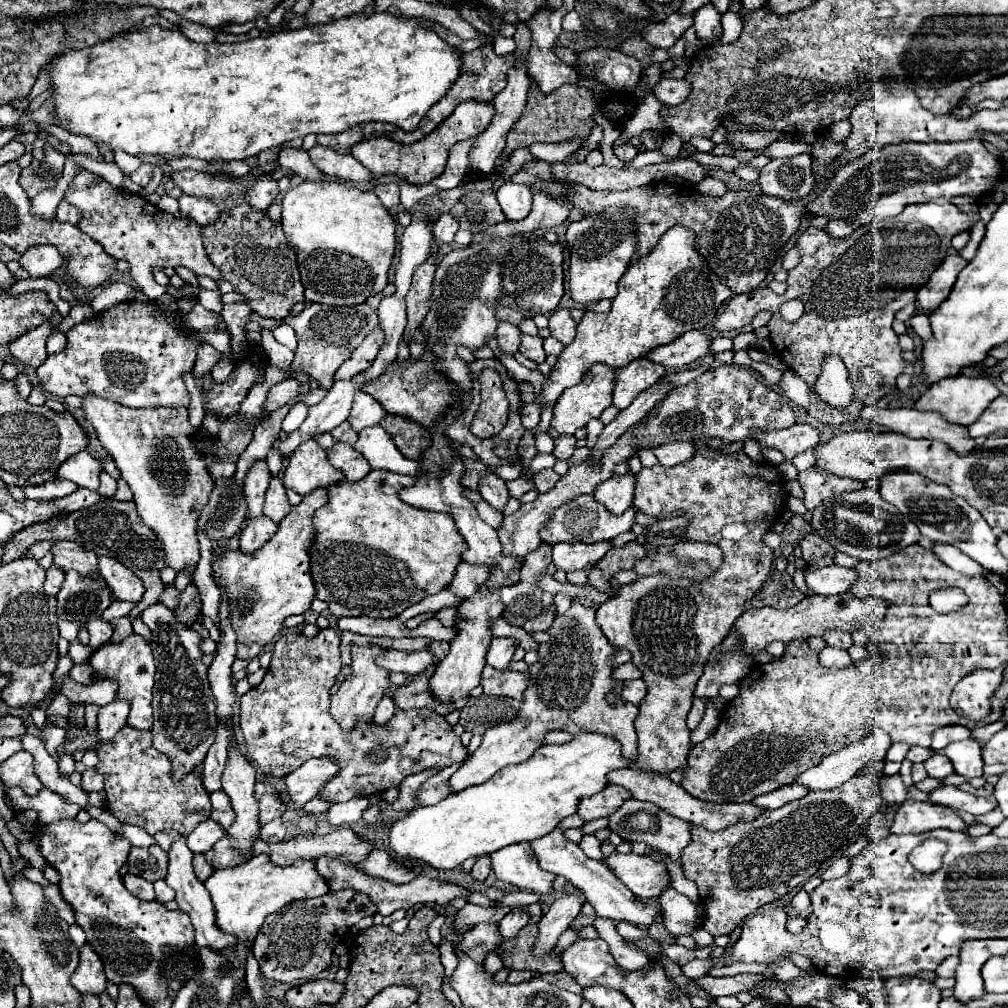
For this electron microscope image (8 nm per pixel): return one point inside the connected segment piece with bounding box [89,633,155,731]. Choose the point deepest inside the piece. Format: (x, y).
(131, 663)

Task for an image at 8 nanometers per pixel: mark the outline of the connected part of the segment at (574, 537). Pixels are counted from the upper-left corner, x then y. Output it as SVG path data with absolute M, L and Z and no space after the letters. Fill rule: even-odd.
M579 495L579 499L573 499L565 505L561 505L559 509L553 511L553 515L549 517L549 521L541 527L539 535L545 543L597 543L597 541L611 541L615 539L619 533L631 531L633 523L635 523L635 507L629 507L623 515L613 515L607 511L607 507L603 507L603 503L597 503L593 499L593 495Z

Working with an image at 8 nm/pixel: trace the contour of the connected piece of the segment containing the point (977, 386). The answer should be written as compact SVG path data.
M959 375L953 379L943 379L937 385L933 385L929 391L925 391L925 395L915 403L915 409L937 411L943 417L947 417L949 421L967 427L967 425L975 423L975 419L979 419L981 411L985 411L997 395L999 395L999 389L989 379L971 379L971 377Z

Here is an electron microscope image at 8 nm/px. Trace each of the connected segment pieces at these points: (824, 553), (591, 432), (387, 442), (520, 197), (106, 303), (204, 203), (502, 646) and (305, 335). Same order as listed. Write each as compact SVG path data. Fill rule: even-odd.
M807 535L805 539L801 539L799 545L803 549L803 561L807 563L807 567L821 569L833 563L835 549L827 541L823 541L819 535Z
M591 419L591 423L587 423L587 439L585 439L585 447L587 449L591 449L597 443L597 437L603 431L603 427L605 425L599 419Z
M367 427L359 431L359 439L353 445L355 451L359 451L371 465L371 469L387 469L393 473L405 473L421 477L427 471L419 465L419 461L411 461L395 447L389 433L381 427Z
M505 183L497 191L497 201L499 201L505 217L511 219L511 221L525 219L529 215L531 199L533 199L533 193L531 193L531 189L527 185Z
M113 281L109 283L93 301L91 301L91 307L101 313L101 311L107 311L109 307L117 305L117 303L123 303L129 299L129 293L133 291L135 287L127 285L127 283L121 283L121 281Z
M183 193L177 201L179 201L181 215L195 219L195 223L199 223L201 227L205 227L207 223L213 223L219 217L219 209L207 197L193 197Z
M495 637L487 653L487 665L495 669L507 669L517 647L519 643L513 637Z
M307 305L299 315L287 317L287 325L291 325L297 333L299 347L295 353L295 359L291 363L291 373L301 371L315 379L319 387L331 389L333 387L333 375L339 369L339 365L351 357L351 351L365 339L365 335L373 329L367 323L367 309L365 305L359 307L331 307L331 305Z

